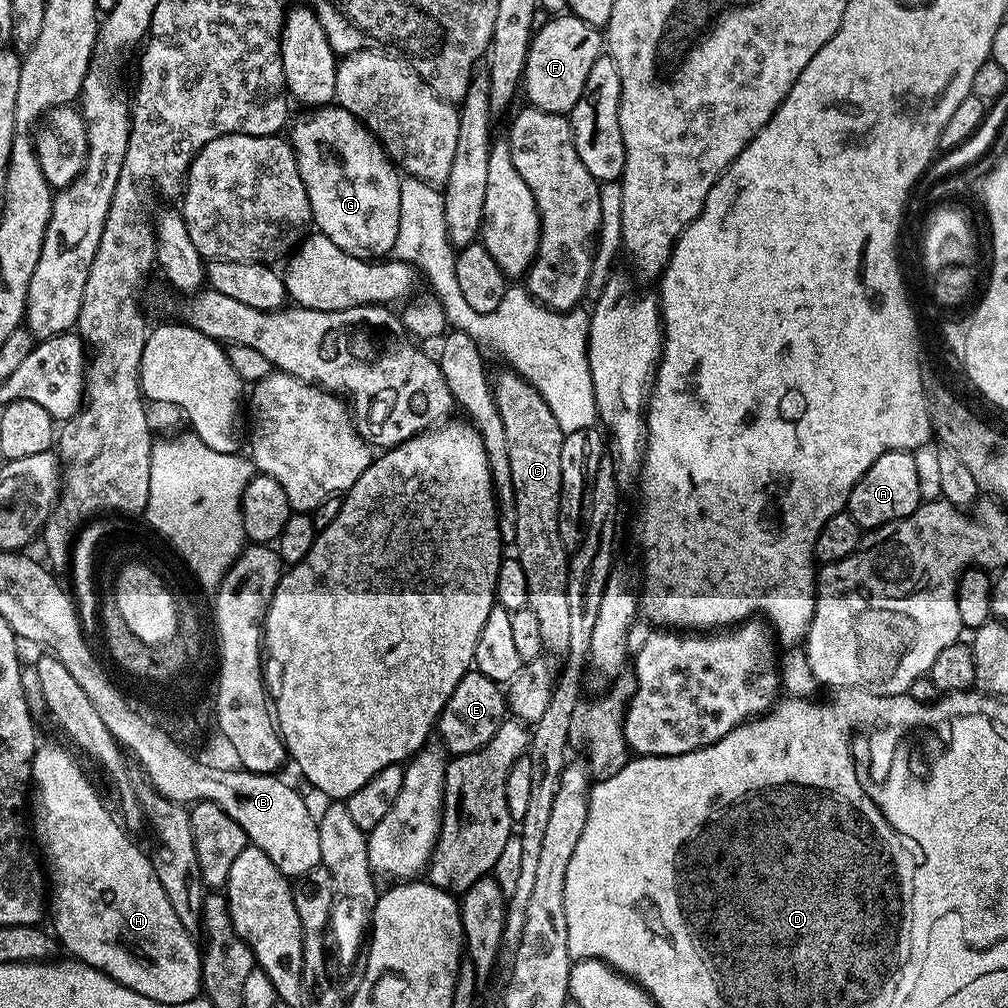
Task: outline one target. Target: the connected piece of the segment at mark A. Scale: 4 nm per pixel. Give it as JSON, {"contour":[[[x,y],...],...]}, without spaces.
{"contour":[[[894,451],[884,452],[872,463],[870,470],[866,470],[862,474],[862,478],[856,481],[856,485],[852,487],[846,510],[854,518],[854,522],[860,524],[861,529],[871,530],[914,514],[914,510],[919,508],[921,503],[920,491],[918,490],[918,473],[914,467],[912,452]]]}

